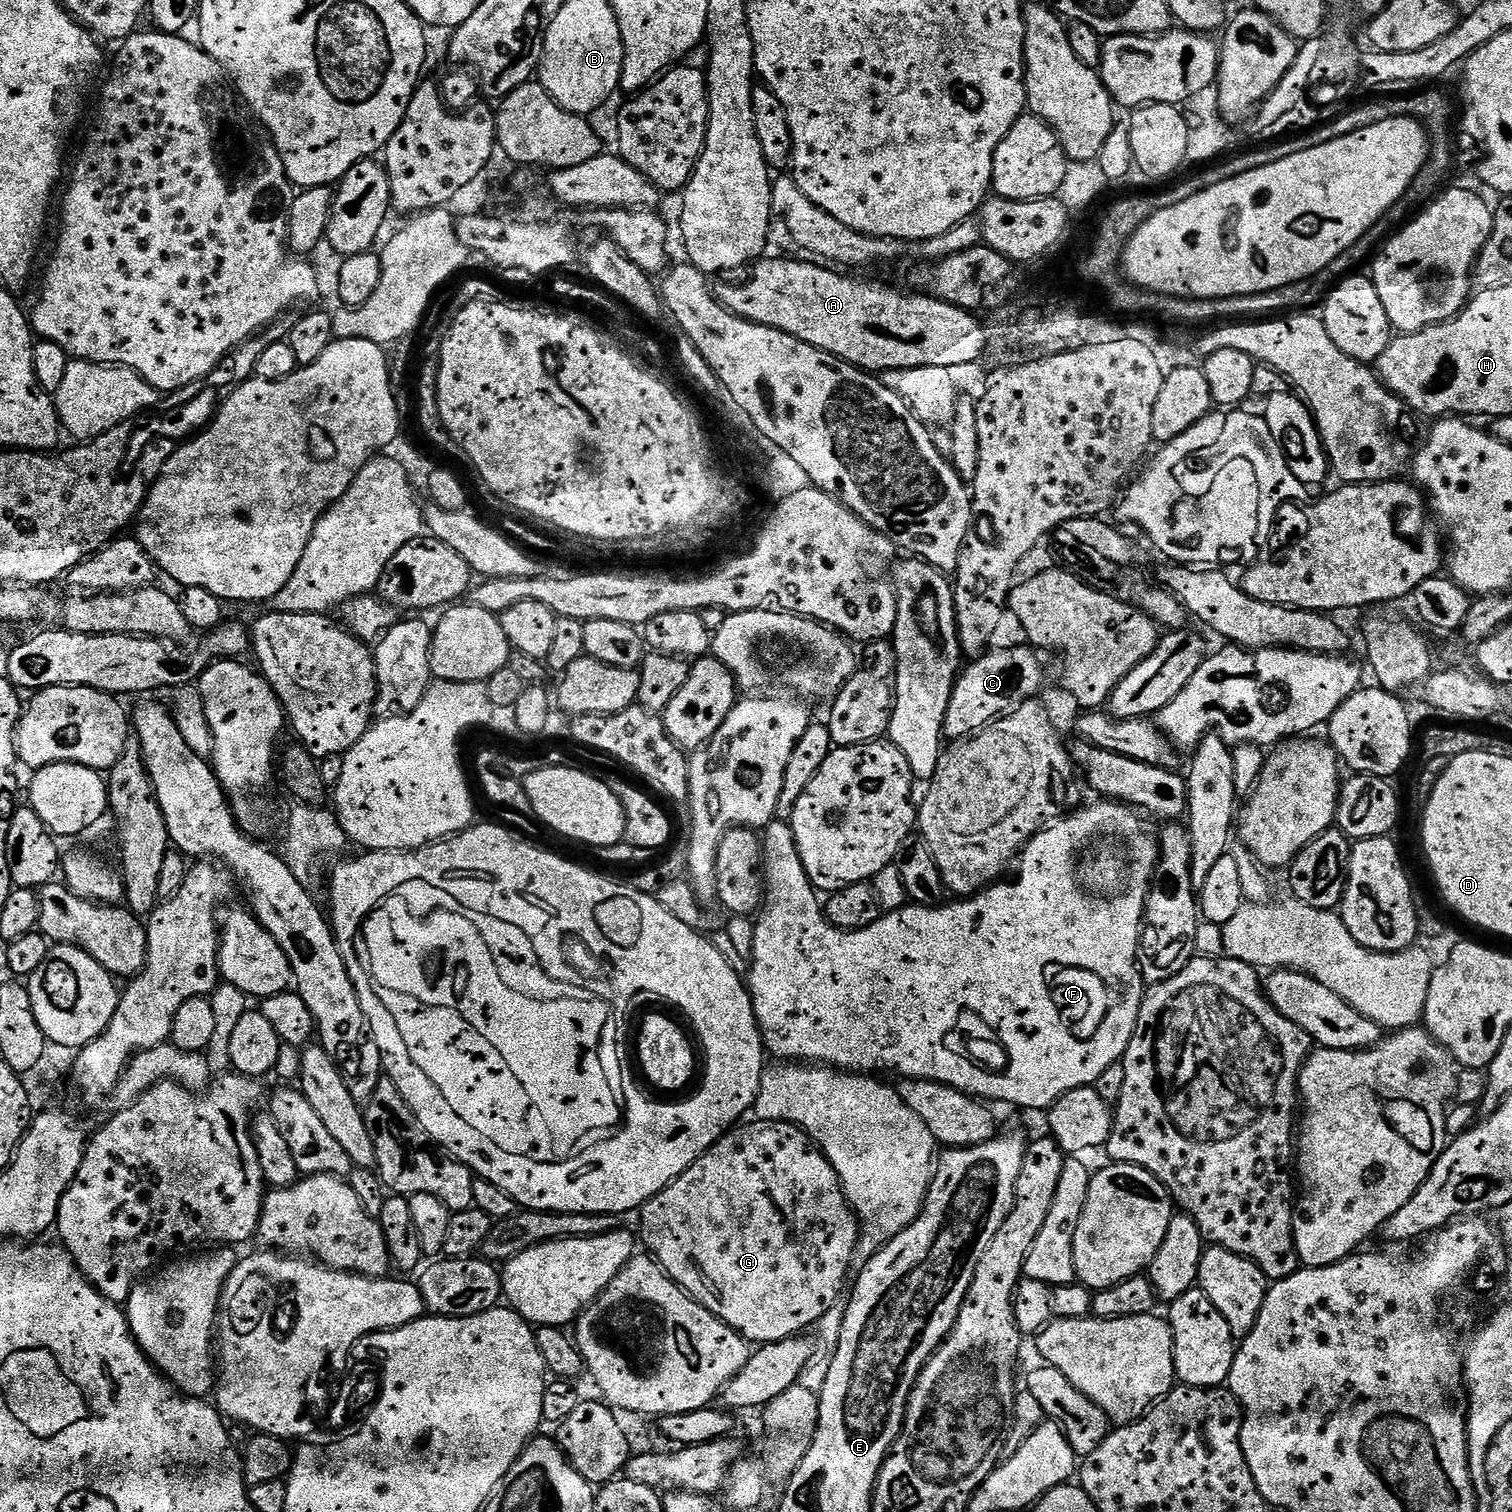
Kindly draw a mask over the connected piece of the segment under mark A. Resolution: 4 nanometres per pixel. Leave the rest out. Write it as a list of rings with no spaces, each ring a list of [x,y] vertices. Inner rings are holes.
[[[761,258],[751,265],[747,273],[749,276],[741,284],[715,285],[716,296],[735,316],[797,336],[802,342],[821,348],[823,352],[834,354],[847,364],[854,364],[857,368],[873,374],[888,372],[891,368],[926,366],[959,370],[974,363],[980,355],[985,355],[988,346],[985,325],[980,325],[980,320],[976,317],[979,315],[973,314],[967,308],[959,308],[927,294],[913,294],[908,290],[899,292],[898,289],[887,288],[884,284],[867,284],[864,280],[831,272],[828,269],[831,267],[820,262],[807,264],[804,260],[768,259]]]

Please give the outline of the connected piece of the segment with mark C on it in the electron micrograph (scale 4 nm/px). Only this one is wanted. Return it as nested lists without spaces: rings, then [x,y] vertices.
[[[993,647],[975,657],[969,663],[972,665],[969,668],[967,665],[961,671],[944,719],[944,736],[949,741],[975,736],[981,728],[991,724],[993,720],[1037,695],[1036,691],[1044,684],[1044,668],[1036,657],[1039,655],[1031,647],[1023,647]]]

